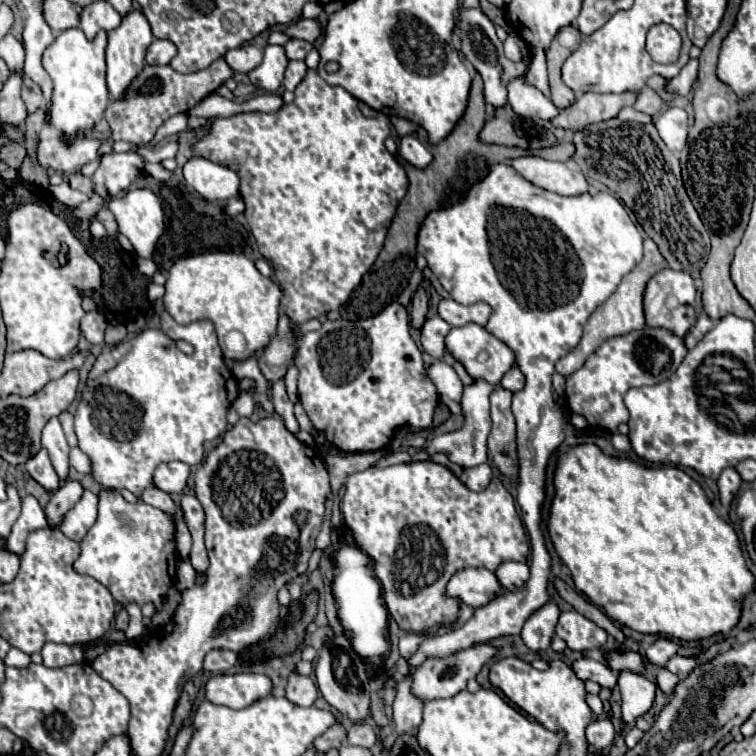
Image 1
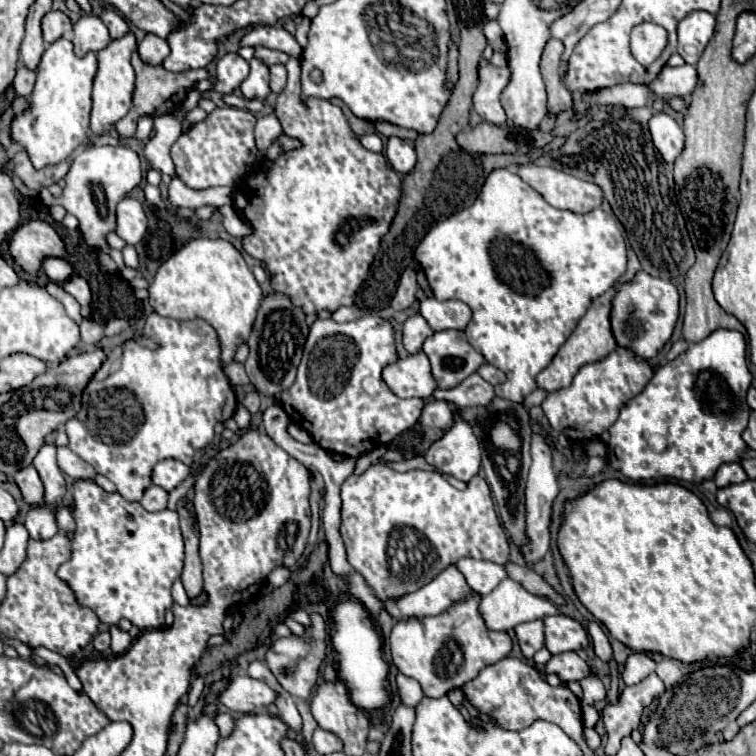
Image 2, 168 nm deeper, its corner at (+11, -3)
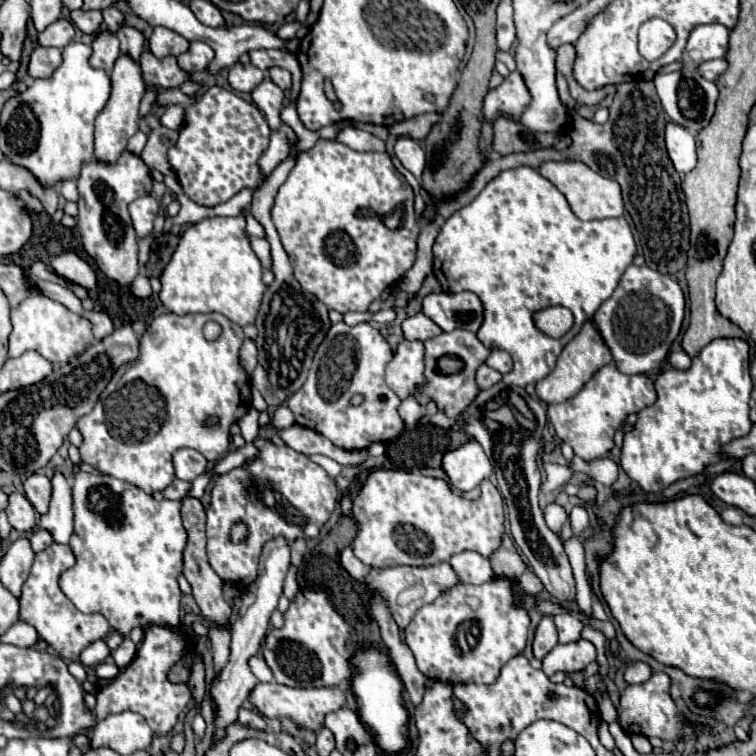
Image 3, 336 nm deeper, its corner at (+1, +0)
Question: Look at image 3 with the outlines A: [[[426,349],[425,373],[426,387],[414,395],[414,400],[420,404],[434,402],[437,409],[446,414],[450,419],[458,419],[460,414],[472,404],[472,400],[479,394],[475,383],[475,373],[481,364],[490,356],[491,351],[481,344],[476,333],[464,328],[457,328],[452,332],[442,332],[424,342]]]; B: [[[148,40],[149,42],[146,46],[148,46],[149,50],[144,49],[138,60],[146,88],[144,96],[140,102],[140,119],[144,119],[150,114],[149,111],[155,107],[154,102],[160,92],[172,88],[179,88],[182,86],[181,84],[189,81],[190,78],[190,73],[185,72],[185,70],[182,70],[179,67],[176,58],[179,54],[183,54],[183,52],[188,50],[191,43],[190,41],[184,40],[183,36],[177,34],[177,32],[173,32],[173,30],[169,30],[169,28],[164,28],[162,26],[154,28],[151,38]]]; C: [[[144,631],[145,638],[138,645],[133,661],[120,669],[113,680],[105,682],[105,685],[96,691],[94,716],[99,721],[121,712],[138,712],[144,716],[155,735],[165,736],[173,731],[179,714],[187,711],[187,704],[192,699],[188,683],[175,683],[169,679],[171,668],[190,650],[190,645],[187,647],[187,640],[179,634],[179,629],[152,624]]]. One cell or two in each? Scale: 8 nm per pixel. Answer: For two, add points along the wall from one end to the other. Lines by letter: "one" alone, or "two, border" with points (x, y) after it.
A: one
B: two, border (148, 50), (156, 57), (163, 57), (165, 55), (176, 56)
C: one

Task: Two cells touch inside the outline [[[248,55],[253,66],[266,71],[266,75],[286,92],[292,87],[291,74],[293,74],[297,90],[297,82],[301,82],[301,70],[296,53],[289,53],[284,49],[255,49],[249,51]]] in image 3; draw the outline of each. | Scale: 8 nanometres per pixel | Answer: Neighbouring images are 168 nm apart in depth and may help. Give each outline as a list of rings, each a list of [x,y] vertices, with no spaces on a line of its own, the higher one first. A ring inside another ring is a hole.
[[[255,49],[249,51],[248,55],[250,63],[260,70],[269,71],[271,67],[286,68],[293,74],[293,82],[297,90],[297,82],[301,82],[301,70],[299,70],[296,53],[289,53],[284,49]]]
[[[271,67],[269,68],[269,71],[266,71],[266,75],[269,76],[269,78],[279,86],[279,88],[282,88],[286,92],[288,92],[292,87],[292,75],[286,68]]]

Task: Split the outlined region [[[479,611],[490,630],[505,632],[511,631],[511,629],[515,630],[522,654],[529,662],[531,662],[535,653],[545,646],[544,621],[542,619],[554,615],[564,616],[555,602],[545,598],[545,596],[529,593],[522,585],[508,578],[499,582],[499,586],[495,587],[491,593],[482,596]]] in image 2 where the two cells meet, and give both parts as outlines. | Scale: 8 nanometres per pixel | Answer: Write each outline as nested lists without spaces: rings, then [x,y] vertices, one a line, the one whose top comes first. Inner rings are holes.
[[[505,578],[491,593],[482,596],[479,605],[487,628],[495,631],[511,631],[521,623],[564,614],[555,602],[526,591],[513,579]]]
[[[536,619],[535,621],[521,623],[521,625],[514,627],[514,630],[522,654],[526,661],[531,662],[535,653],[545,646],[544,621]]]

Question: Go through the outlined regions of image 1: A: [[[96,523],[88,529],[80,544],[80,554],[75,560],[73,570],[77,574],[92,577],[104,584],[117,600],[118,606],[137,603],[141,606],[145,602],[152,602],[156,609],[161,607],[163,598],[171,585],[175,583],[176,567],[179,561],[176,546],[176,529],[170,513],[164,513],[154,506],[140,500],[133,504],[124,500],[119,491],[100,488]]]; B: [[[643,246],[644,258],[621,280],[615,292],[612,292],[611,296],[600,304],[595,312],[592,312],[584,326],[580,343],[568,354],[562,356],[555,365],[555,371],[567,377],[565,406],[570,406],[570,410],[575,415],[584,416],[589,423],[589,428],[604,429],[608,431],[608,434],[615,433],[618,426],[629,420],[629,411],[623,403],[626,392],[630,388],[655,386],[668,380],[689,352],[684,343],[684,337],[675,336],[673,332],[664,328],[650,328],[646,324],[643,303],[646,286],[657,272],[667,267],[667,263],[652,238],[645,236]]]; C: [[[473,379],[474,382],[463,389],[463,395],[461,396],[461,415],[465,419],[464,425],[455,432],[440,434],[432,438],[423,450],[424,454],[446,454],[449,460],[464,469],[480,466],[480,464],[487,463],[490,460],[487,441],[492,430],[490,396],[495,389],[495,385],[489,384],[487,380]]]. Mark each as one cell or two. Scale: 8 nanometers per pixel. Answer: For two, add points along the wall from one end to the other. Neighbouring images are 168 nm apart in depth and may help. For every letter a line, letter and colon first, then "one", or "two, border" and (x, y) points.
A: one
B: two, border (646, 324), (639, 329), (627, 331), (606, 339), (581, 366), (566, 376)
C: one

